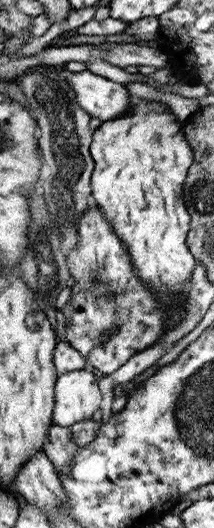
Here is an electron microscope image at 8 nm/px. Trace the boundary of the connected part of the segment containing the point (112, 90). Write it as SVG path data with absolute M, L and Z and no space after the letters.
M60 68L59 78L71 85L80 107L102 122L119 118L131 109L129 92L123 88L124 84L115 84L88 69L75 73Z

